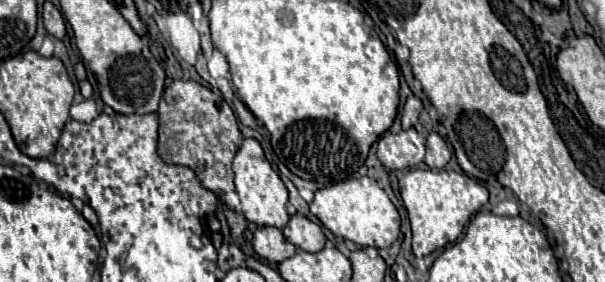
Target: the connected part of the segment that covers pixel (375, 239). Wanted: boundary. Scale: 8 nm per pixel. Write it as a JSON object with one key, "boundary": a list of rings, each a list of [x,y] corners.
{"boundary":[[[359,177],[341,181],[331,187],[323,187],[315,191],[315,199],[311,201],[311,213],[335,235],[349,239],[361,247],[389,247],[399,235],[399,213],[395,205],[389,201],[387,193],[377,185],[375,179]]]}

